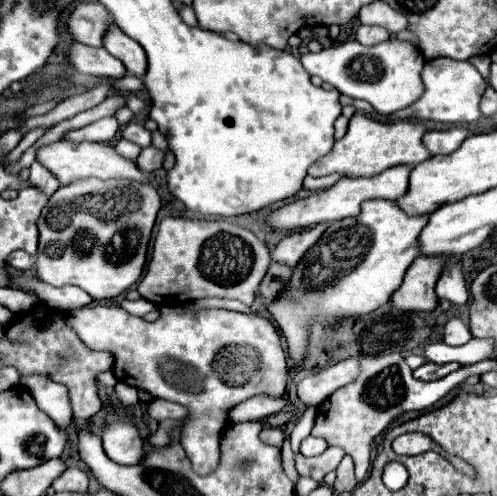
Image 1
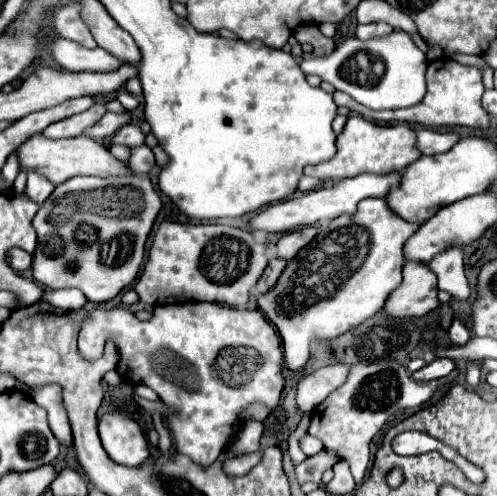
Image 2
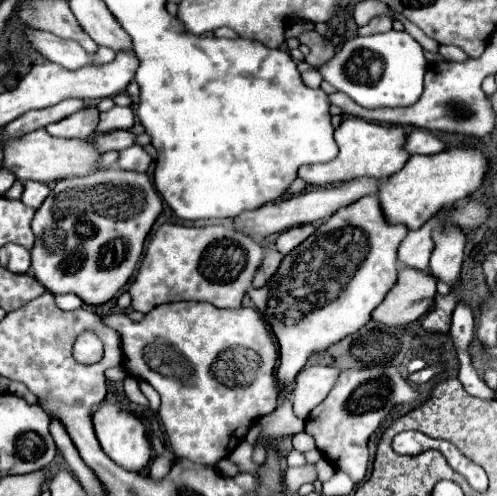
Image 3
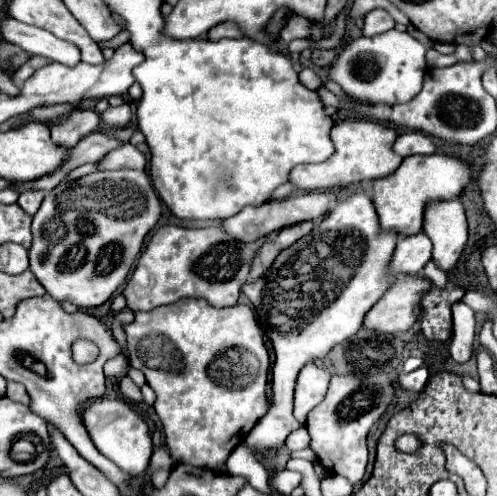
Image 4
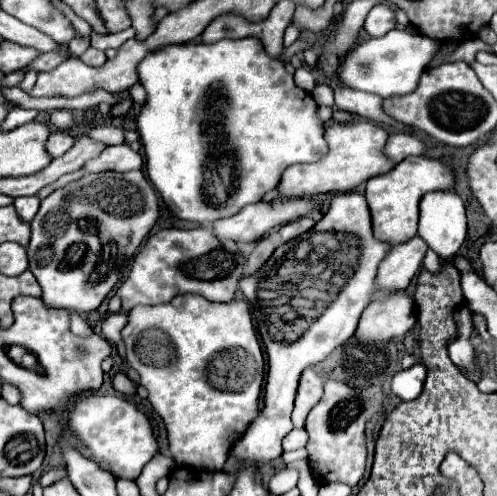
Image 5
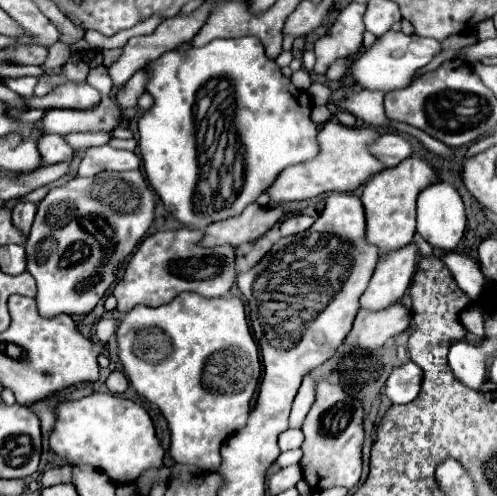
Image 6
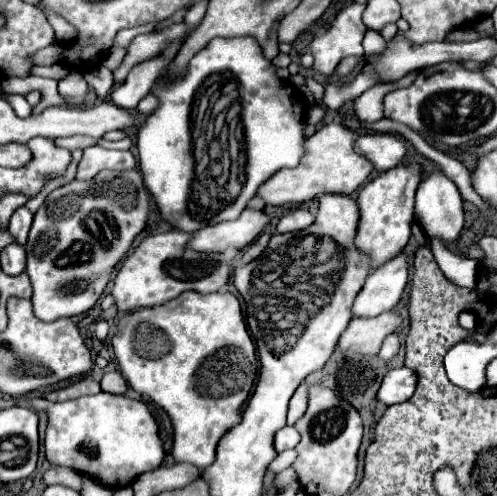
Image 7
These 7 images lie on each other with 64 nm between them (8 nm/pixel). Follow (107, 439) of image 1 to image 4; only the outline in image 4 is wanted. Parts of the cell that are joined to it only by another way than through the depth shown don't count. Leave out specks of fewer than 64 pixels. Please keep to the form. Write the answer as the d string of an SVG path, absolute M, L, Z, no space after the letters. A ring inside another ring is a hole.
M98 398L88 408L82 410L80 418L90 434L90 440L94 442L96 450L102 456L112 460L130 478L138 478L144 474L144 470L150 462L150 456L152 456L154 444L150 438L148 424L142 420L142 416L138 412L134 412L130 408L128 402L124 402L120 398Z

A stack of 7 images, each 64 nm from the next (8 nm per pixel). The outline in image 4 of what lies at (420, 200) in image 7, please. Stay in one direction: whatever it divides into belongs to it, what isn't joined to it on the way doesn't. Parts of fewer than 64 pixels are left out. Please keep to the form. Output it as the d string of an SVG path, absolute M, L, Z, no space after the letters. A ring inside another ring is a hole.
M460 198L430 200L424 210L422 230L432 240L434 262L450 274L468 240L466 214Z

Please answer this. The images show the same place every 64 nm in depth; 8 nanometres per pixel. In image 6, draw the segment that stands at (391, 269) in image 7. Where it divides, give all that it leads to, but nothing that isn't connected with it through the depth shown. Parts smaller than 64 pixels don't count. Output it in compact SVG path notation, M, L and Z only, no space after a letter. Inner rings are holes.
M408 244L396 252L386 254L378 262L368 288L360 298L360 310L378 312L402 300L414 276L416 262L418 262L416 244Z

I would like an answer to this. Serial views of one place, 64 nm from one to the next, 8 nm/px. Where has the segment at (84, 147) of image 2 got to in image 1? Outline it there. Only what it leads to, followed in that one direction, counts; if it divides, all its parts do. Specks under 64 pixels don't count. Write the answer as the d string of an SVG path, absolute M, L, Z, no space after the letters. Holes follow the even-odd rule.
M58 140L48 146L42 146L36 150L36 162L40 162L46 170L50 170L60 184L70 184L72 180L78 178L100 178L100 180L110 180L110 178L128 178L128 180L140 180L148 182L148 176L136 168L132 160L126 160L116 154L116 150L108 144L102 142L70 142L70 140Z

